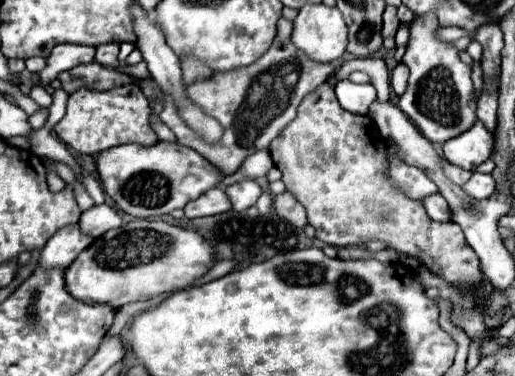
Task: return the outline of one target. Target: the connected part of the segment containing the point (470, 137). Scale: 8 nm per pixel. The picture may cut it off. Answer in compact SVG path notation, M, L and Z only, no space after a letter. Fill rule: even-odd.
M475 121L471 129L467 129L463 135L453 137L443 145L445 159L467 171L487 161L491 153L493 153L493 133L487 131L487 127L481 121Z

